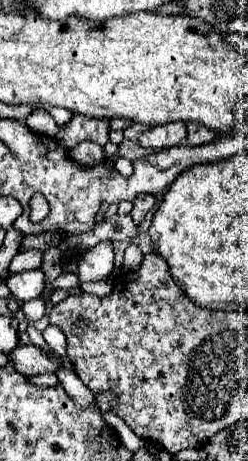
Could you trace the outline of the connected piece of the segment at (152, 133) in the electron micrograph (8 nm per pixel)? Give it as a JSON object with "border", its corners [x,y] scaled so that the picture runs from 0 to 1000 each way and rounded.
{"border":[[[746,267],[625,271],[560,293],[560,310],[569,310],[569,319],[593,319],[593,323],[673,323],[673,319],[738,310],[738,302],[754,293],[746,284],[754,284]]]}

